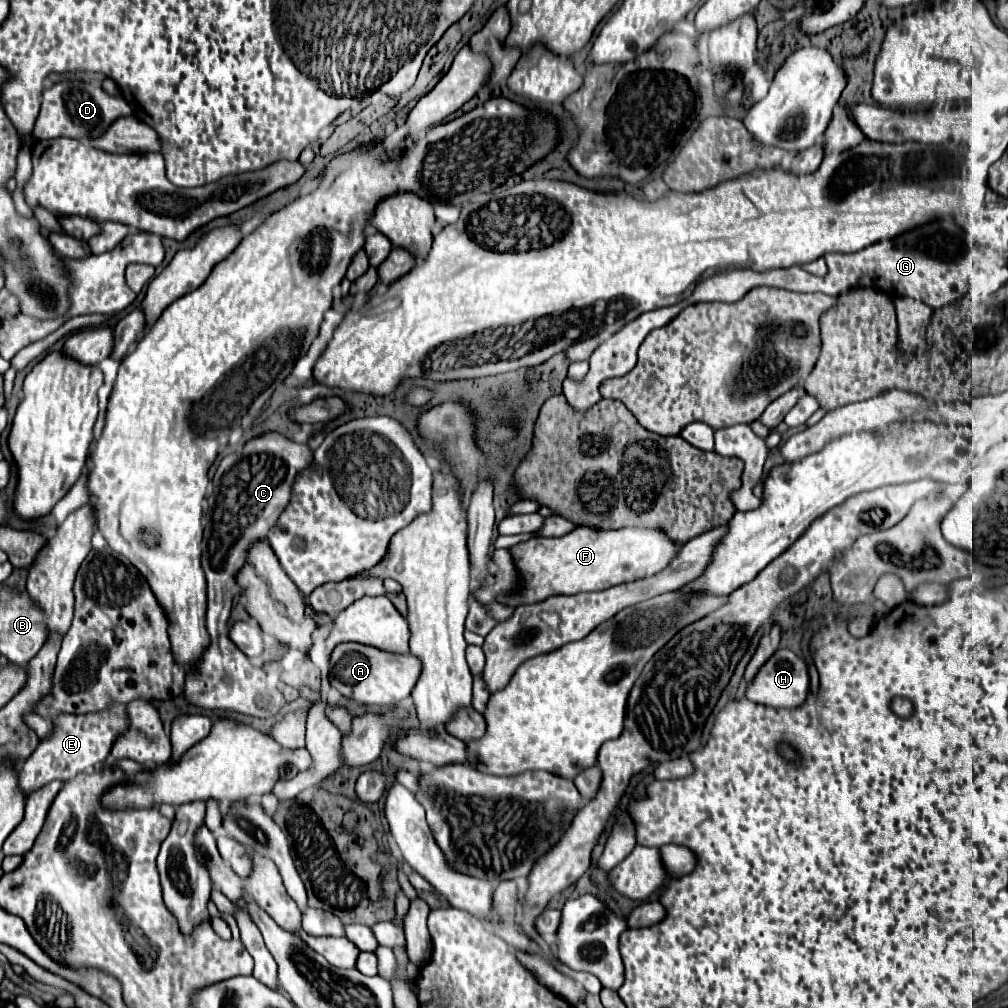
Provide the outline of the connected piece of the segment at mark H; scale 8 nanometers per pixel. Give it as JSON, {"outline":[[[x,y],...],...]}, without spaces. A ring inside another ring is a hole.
{"outline":[[[777,649],[775,655],[767,659],[767,663],[757,671],[753,681],[747,685],[745,697],[749,701],[769,707],[799,707],[805,703],[807,693],[809,693],[809,673],[805,661],[789,649]]]}

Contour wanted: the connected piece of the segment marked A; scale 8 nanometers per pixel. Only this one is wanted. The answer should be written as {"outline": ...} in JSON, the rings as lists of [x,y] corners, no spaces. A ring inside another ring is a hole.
{"outline":[[[341,643],[331,653],[331,687],[335,687],[343,697],[353,699],[363,705],[381,705],[381,707],[393,707],[401,699],[407,699],[411,695],[411,689],[415,687],[421,671],[419,659],[397,653],[387,653],[369,645],[361,643]]]}

